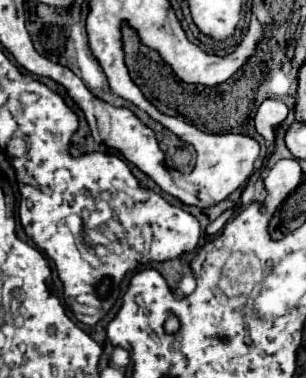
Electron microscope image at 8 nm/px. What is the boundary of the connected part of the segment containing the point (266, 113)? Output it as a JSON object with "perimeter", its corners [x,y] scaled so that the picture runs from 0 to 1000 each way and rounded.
{"perimeter":[[[866,262],[833,304],[833,336],[840,352],[866,368],[866,373],[892,373],[899,362],[899,341],[931,320],[944,288],[925,267],[912,262]]]}

